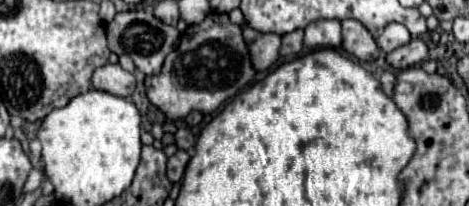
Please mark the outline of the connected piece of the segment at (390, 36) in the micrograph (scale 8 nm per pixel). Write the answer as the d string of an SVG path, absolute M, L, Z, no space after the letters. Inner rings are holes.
M393 22L393 24L389 24L389 26L383 30L383 34L377 38L377 44L379 44L379 48L381 48L385 54L389 54L389 52L393 52L393 50L409 44L409 40L411 40L409 30L407 30L403 24Z

